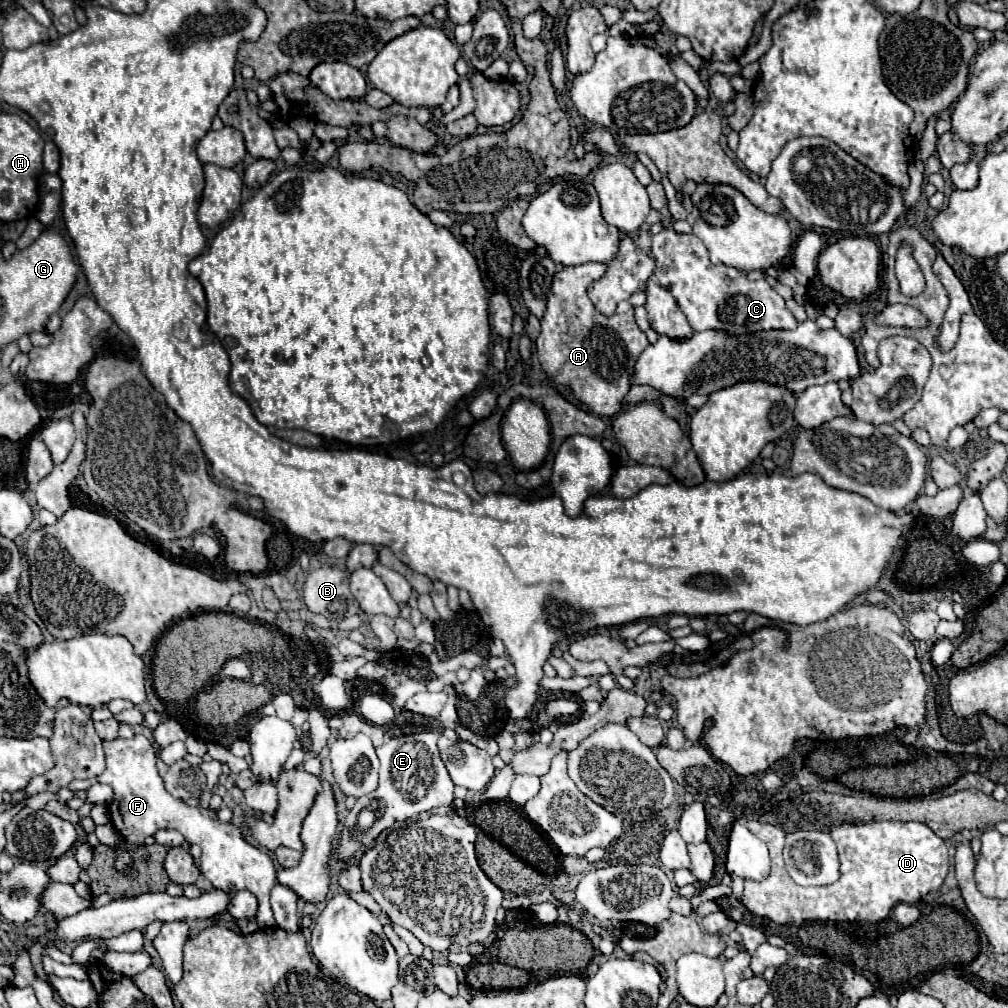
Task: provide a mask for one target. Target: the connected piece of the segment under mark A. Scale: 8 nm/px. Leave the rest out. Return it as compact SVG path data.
M587 262L581 266L565 266L561 272L555 274L551 294L547 298L547 310L541 318L541 332L535 340L535 346L537 346L539 362L547 372L547 376L551 376L559 384L569 386L575 398L587 404L595 414L613 416L625 404L625 396L631 388L631 374L635 368L635 360L649 346L649 342L647 336L635 324L633 306L625 306L623 316L603 316L599 310L595 310L595 306L587 296L587 284L595 282L595 278L601 278L603 274L605 274L605 264L597 264L597 262Z

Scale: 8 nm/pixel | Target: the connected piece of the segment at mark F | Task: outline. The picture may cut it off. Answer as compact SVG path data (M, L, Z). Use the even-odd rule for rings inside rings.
M135 734L133 740L123 740L115 738L109 742L103 742L105 750L105 760L107 760L107 770L91 780L73 780L67 788L77 792L77 790L87 790L95 782L105 782L113 788L114 801L108 806L111 821L119 834L123 836L125 842L141 846L143 840L151 834L155 834L161 828L173 828L179 830L189 844L199 844L203 854L199 860L199 870L201 874L211 880L215 888L221 890L249 890L257 896L259 900L259 910L255 922L259 926L275 926L271 904L269 904L269 892L273 884L277 882L275 876L275 866L273 860L259 848L251 846L241 828L231 824L231 822L219 822L217 812L211 812L209 808L191 808L183 800L173 798L165 786L163 778L159 776L155 768L155 748L151 740L143 734Z

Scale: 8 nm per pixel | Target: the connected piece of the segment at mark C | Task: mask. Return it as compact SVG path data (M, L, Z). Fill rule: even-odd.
M663 228L653 236L655 256L655 278L665 286L677 300L679 308L687 316L693 330L719 328L729 334L745 334L757 330L795 330L797 320L787 308L785 300L765 282L751 282L745 272L713 264L705 244L695 234L679 234L673 228Z

